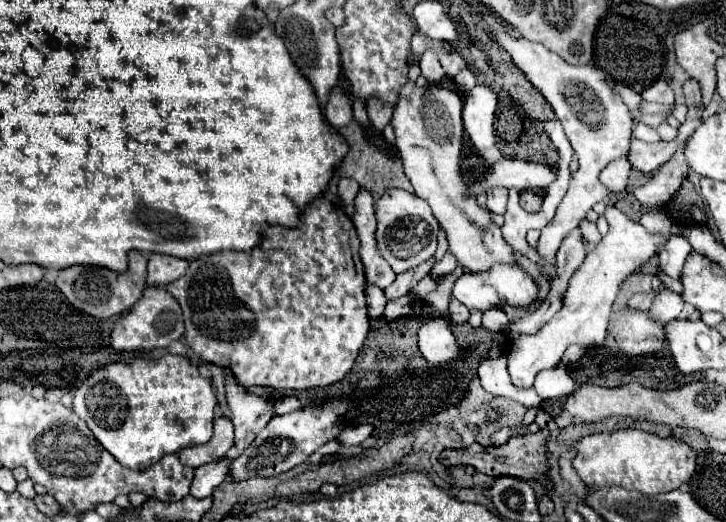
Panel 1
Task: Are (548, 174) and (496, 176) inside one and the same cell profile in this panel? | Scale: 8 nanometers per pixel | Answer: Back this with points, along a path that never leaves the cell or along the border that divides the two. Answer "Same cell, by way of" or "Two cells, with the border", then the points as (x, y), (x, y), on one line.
Same cell, by way of (522, 170)

